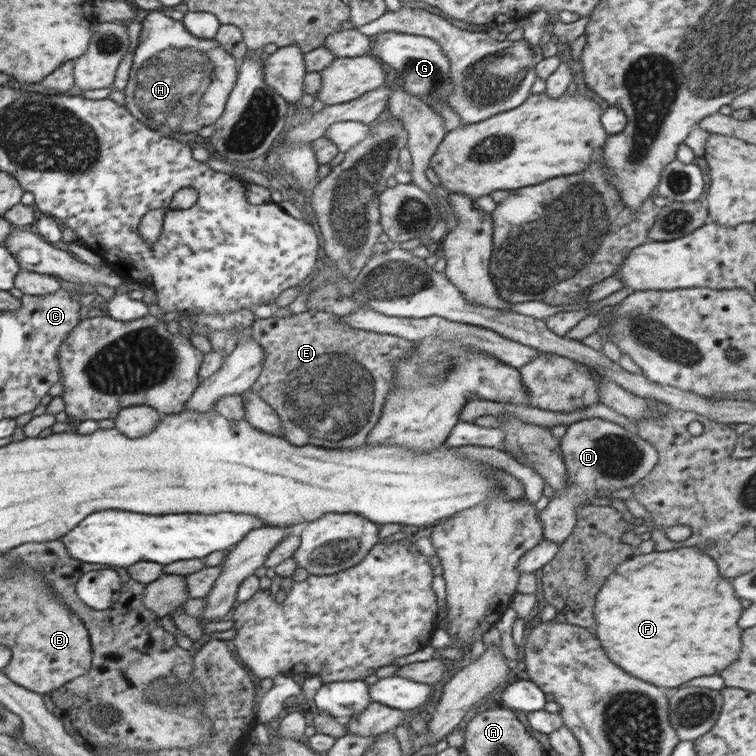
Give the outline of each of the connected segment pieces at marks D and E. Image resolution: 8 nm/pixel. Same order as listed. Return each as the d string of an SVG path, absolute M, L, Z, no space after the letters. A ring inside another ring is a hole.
M602 418L582 419L568 425L566 434L559 442L559 448L562 450L563 462L569 473L569 482L567 484L571 484L571 486L564 492L552 490L553 497L550 499L548 506L539 512L539 520L543 526L543 539L560 545L573 533L577 520L575 514L577 508L584 504L590 505L590 501L595 498L602 498L596 496L600 492L608 493L609 491L615 493L619 488L632 487L634 484L641 482L654 469L659 458L659 453L652 444L637 436L637 434L628 432L620 424Z
M309 309L303 313L286 317L276 317L276 315L273 314L269 318L257 318L248 333L252 339L258 341L258 343L264 347L262 370L258 378L256 378L256 382L252 384L251 390L260 395L260 397L278 413L280 420L282 420L281 436L294 446L310 445L324 446L324 448L358 448L358 446L367 443L369 433L378 422L378 419L380 419L384 401L386 401L390 389L394 387L394 373L396 373L394 372L394 365L396 365L396 361L400 364L400 359L406 357L406 355L416 347L416 342L404 337L350 328L350 326L342 323L342 316L336 315L334 312L326 312L326 310Z

